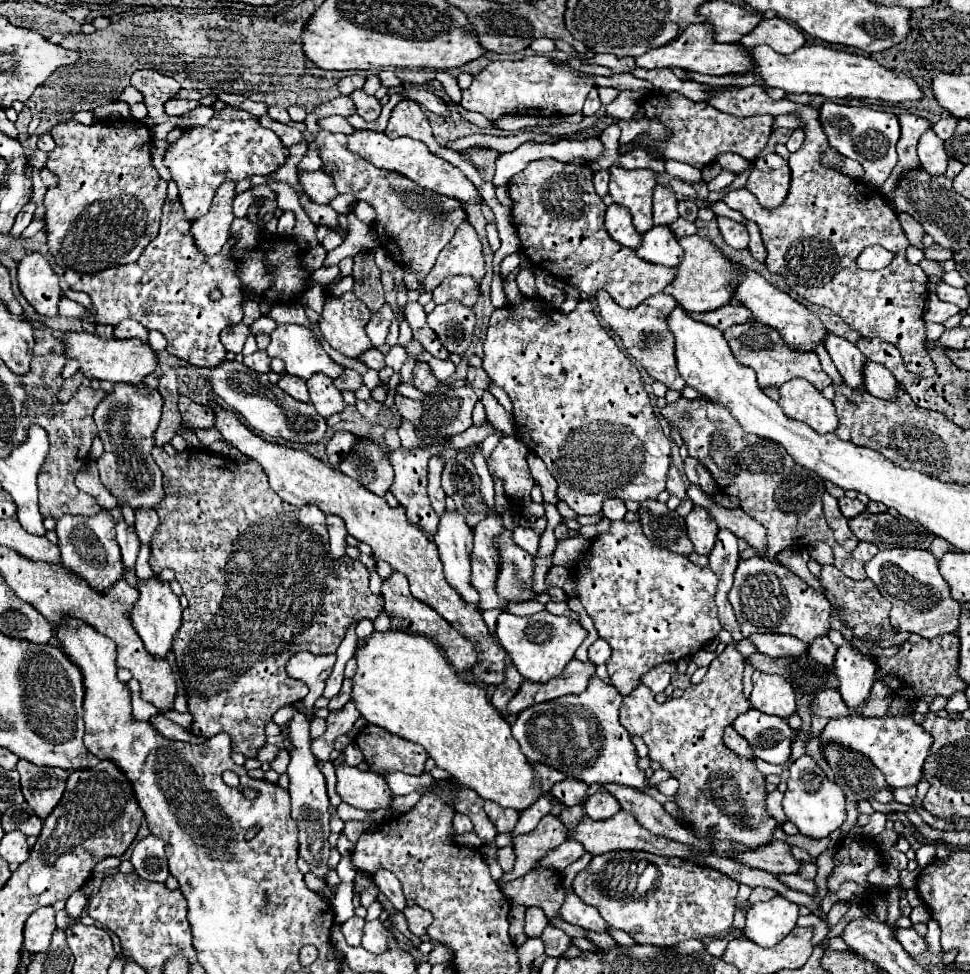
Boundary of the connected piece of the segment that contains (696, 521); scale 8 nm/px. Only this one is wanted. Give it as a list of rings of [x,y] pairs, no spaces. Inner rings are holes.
[[[695,506],[689,512],[689,516],[685,518],[685,524],[687,524],[689,540],[695,546],[695,552],[697,554],[709,554],[713,550],[713,544],[715,544],[717,532],[719,532],[719,526],[713,520],[713,516],[709,514],[709,510]]]

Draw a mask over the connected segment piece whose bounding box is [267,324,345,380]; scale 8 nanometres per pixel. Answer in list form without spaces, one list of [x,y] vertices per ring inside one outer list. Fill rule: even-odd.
[[[297,324],[277,326],[271,332],[267,354],[271,358],[281,358],[287,366],[287,374],[303,380],[309,380],[317,372],[335,380],[345,370],[345,366],[333,362],[333,358],[321,348],[311,330]]]

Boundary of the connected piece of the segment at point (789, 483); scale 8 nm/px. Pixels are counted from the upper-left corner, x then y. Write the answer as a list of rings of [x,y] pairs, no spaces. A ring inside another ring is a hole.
[[[681,396],[677,402],[667,404],[659,412],[667,422],[679,426],[679,434],[687,444],[689,456],[697,458],[711,472],[719,488],[729,490],[725,494],[737,496],[741,500],[741,508],[767,528],[771,556],[785,548],[805,548],[813,540],[821,540],[833,548],[835,566],[845,576],[853,580],[867,578],[865,564],[879,552],[879,548],[871,542],[859,542],[859,548],[849,554],[835,542],[823,516],[823,480],[815,472],[801,468],[779,442],[747,434],[731,416],[729,408],[711,400],[687,400]],[[685,414],[689,416],[687,420],[683,418]]]

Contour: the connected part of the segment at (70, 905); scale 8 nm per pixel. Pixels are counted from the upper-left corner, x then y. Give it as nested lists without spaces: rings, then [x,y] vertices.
[[[81,890],[73,892],[73,894],[69,896],[67,904],[65,904],[65,912],[67,912],[67,916],[69,916],[69,918],[73,918],[73,920],[81,918],[81,912],[83,912],[85,904],[87,904],[87,896],[85,896]]]

